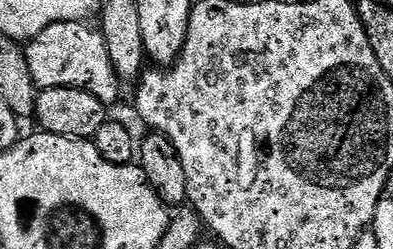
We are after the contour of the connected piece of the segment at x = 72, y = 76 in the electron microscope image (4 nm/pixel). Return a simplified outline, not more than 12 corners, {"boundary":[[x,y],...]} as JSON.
{"boundary":[[43,27],[24,46],[38,90],[85,89],[106,107],[119,78],[100,28]]}

